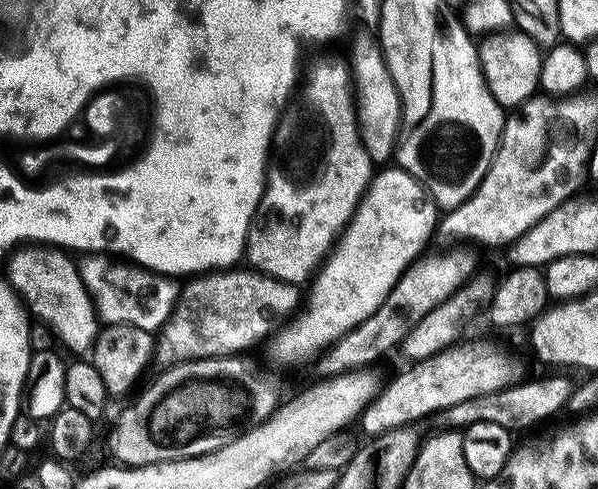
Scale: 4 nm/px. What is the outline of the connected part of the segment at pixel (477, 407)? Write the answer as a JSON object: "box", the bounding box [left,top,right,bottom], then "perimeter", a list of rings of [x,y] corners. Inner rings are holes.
{"box":[443,376,575,432],"perimeter":[[[547,376],[543,380],[533,380],[511,384],[493,393],[472,397],[460,404],[452,405],[443,412],[444,425],[450,429],[462,429],[473,423],[491,423],[505,427],[511,432],[529,428],[557,413],[568,405],[575,384],[565,376]]]}

